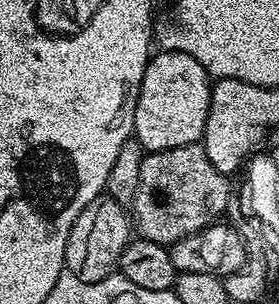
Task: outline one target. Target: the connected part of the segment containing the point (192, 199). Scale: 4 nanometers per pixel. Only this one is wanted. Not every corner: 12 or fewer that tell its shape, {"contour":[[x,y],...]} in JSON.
{"contour":[[202,142],[144,154],[138,238],[170,245],[231,199]]}

